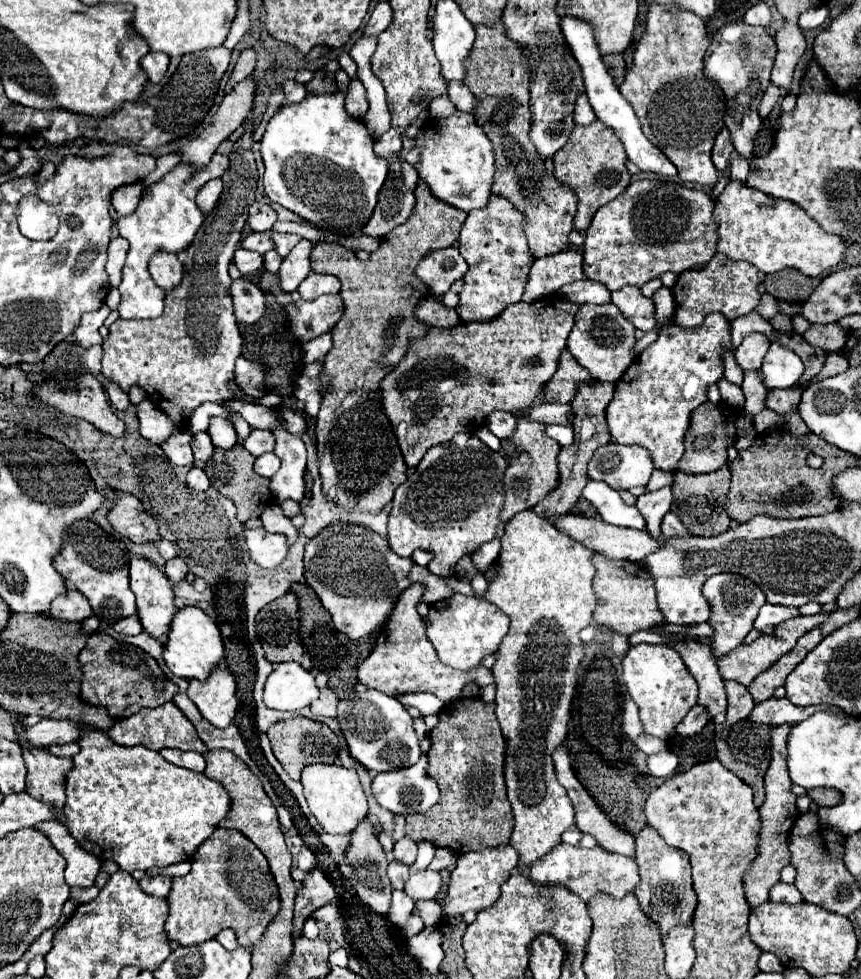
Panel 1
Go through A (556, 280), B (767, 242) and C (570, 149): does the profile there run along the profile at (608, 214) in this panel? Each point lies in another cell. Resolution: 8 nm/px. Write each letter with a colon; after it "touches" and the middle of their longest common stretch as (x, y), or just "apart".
A: touches (582, 264)
B: touches (715, 226)
C: touches (607, 203)

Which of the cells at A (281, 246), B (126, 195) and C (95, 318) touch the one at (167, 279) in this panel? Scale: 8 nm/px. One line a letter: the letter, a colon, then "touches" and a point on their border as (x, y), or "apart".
A: apart
B: apart
C: apart

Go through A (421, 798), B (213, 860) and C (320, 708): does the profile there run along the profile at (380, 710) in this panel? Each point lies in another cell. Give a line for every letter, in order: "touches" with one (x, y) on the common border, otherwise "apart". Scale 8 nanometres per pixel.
A: touches (400, 769)
B: apart
C: touches (336, 708)

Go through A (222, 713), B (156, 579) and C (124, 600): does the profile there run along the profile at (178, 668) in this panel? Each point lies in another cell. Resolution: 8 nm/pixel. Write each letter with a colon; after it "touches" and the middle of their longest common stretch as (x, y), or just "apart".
A: touches (208, 674)
B: touches (169, 627)
C: apart

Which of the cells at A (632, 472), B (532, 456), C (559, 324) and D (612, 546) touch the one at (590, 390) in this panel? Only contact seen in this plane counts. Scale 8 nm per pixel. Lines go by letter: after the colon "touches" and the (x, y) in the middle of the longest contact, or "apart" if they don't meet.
A: touches (591, 455)
B: touches (557, 479)
C: apart
D: touches (559, 514)

